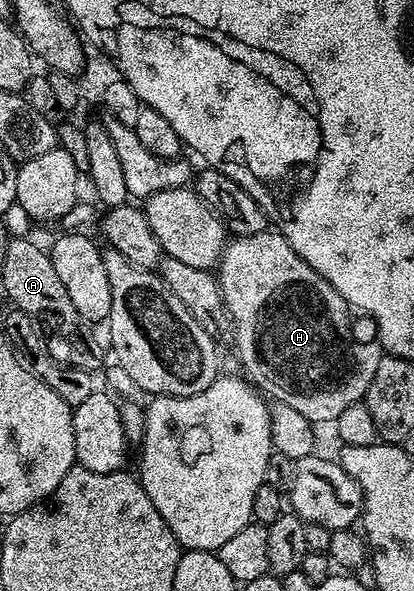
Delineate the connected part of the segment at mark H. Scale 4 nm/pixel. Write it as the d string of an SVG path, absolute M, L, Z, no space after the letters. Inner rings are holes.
M269 229L262 233L254 233L253 235L237 235L225 246L223 253L220 255L218 264L218 278L220 288L222 289L222 297L228 306L228 317L230 320L230 331L234 336L236 334L236 347L240 350L240 359L244 362L244 367L248 370L247 378L265 396L271 397L277 403L285 403L290 405L290 409L298 409L298 413L302 413L302 417L306 417L313 425L321 425L320 423L335 424L338 413L343 413L355 403L361 402L365 393L370 389L370 381L374 381L374 369L378 369L378 361L382 354L379 346L373 347L356 347L356 343L352 340L352 319L350 308L346 300L337 293L334 285L330 285L319 275L314 269L310 269L310 265L306 265L306 261L302 261L302 257L298 257L298 253L294 253L294 249L283 235L275 229Z

